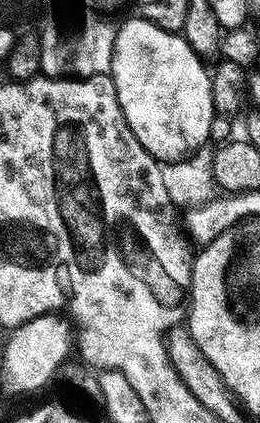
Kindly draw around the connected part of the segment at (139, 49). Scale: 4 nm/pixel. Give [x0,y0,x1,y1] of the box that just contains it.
[111,17,217,164]

